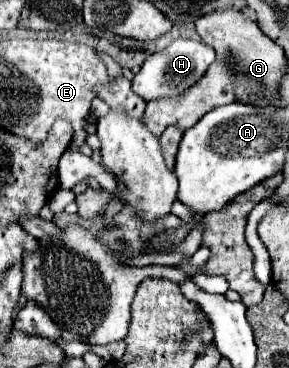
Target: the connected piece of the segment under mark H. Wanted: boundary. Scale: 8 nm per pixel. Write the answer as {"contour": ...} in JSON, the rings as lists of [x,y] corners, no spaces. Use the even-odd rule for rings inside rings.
{"contour":[[[184,38],[174,40],[164,50],[148,56],[140,72],[132,78],[132,90],[146,102],[162,96],[176,96],[186,88],[190,88],[194,82],[198,82],[200,76],[206,72],[206,68],[214,62],[214,58],[216,58],[214,48],[210,48],[202,40],[184,40]]]}

